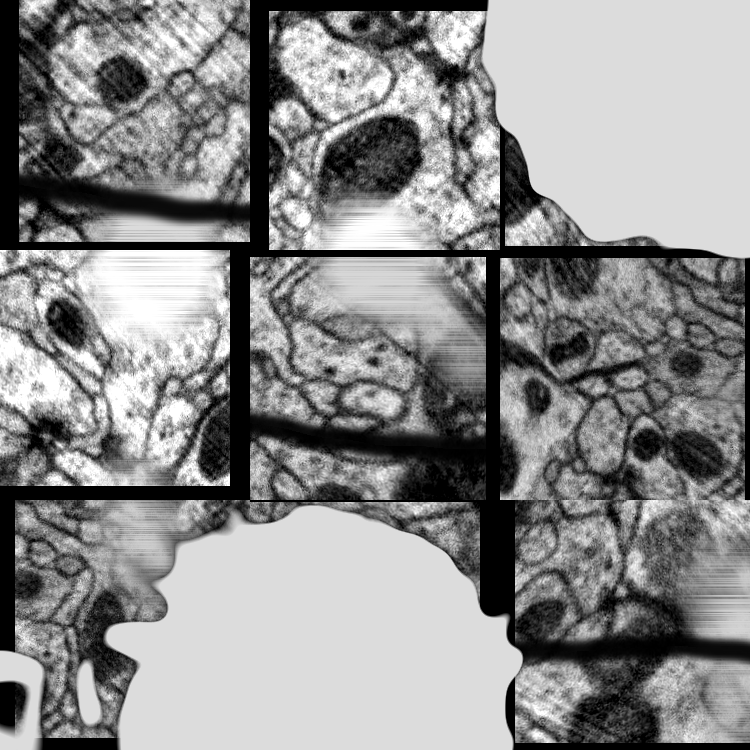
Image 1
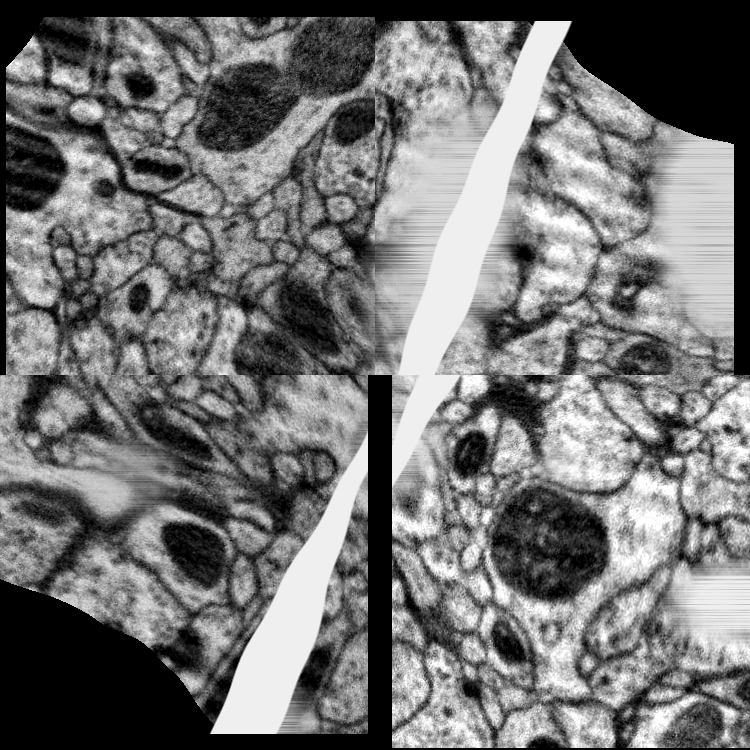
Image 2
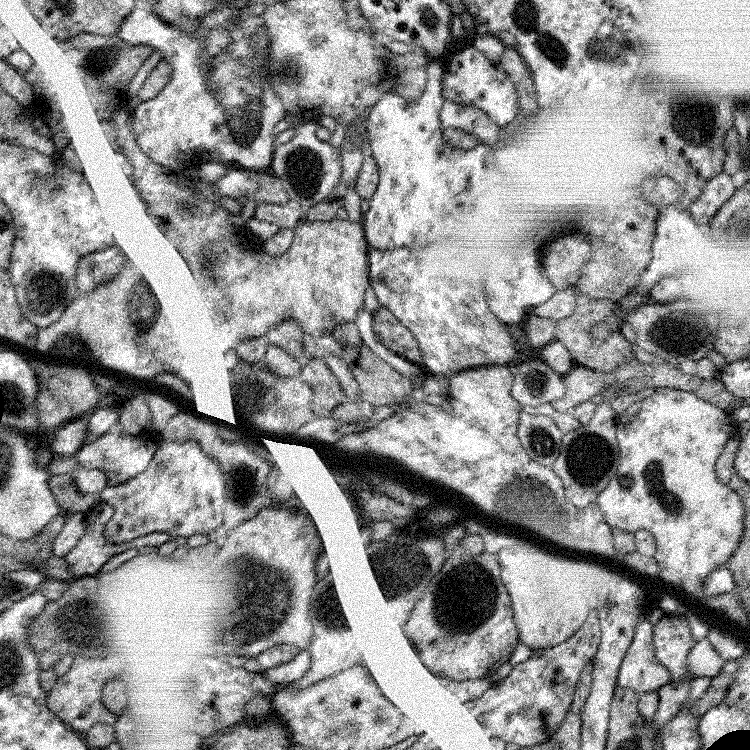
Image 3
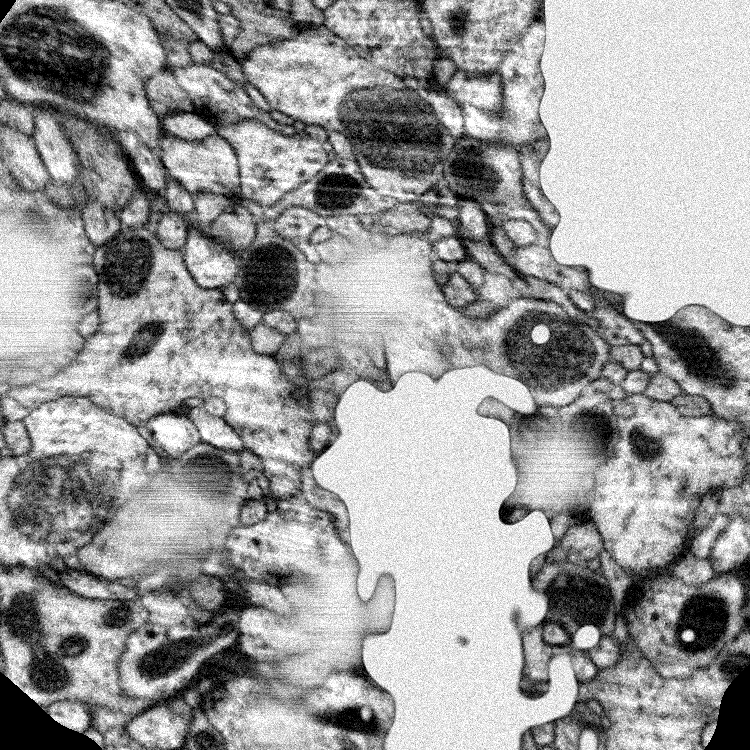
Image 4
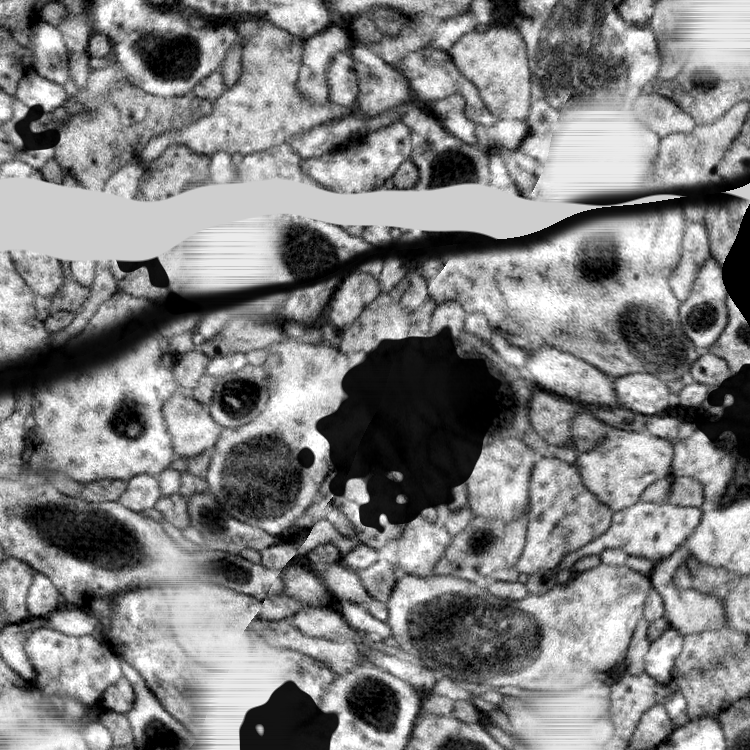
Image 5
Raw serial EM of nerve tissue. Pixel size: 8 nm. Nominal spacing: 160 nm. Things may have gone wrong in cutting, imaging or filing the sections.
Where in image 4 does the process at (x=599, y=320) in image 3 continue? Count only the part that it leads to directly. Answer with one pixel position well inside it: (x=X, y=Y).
(x=582, y=542)

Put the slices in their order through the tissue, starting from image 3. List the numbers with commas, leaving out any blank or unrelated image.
3, 4, 5, 1, 2

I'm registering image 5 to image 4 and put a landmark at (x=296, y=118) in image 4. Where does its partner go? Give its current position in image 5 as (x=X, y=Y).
(x=567, y=584)

